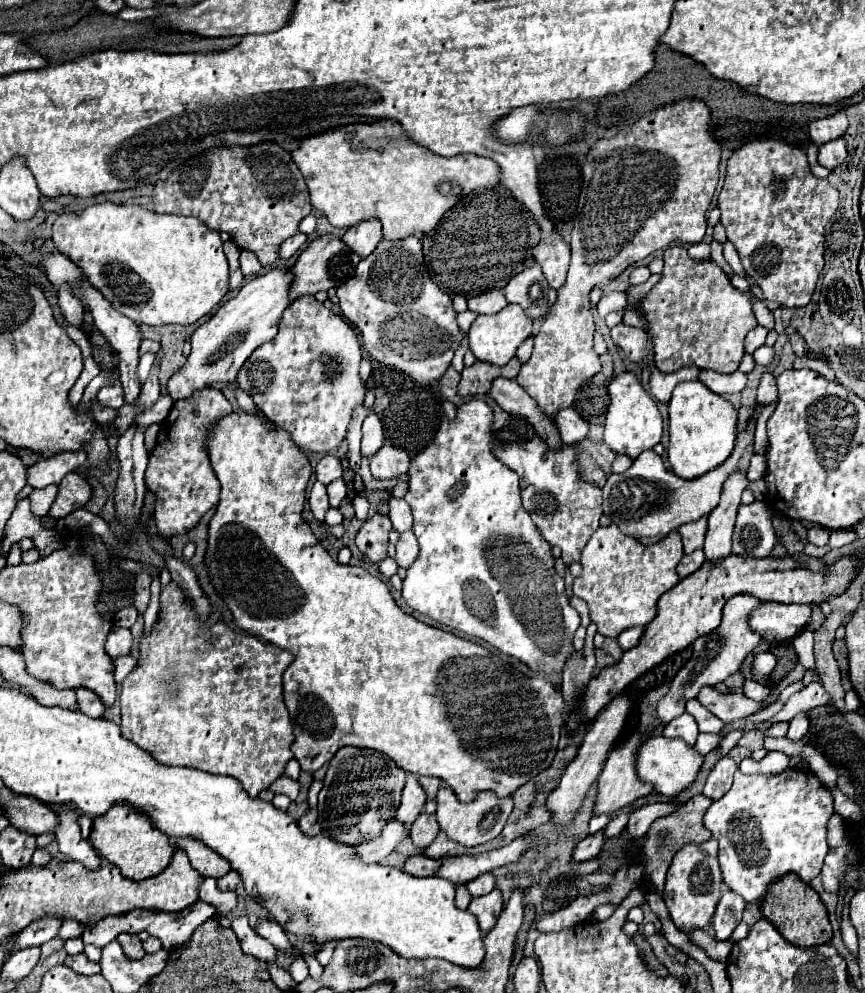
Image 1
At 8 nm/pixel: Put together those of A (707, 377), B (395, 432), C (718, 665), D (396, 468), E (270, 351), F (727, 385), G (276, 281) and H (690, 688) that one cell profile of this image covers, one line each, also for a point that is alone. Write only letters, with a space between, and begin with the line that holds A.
A F
B
C H
D
E
G

